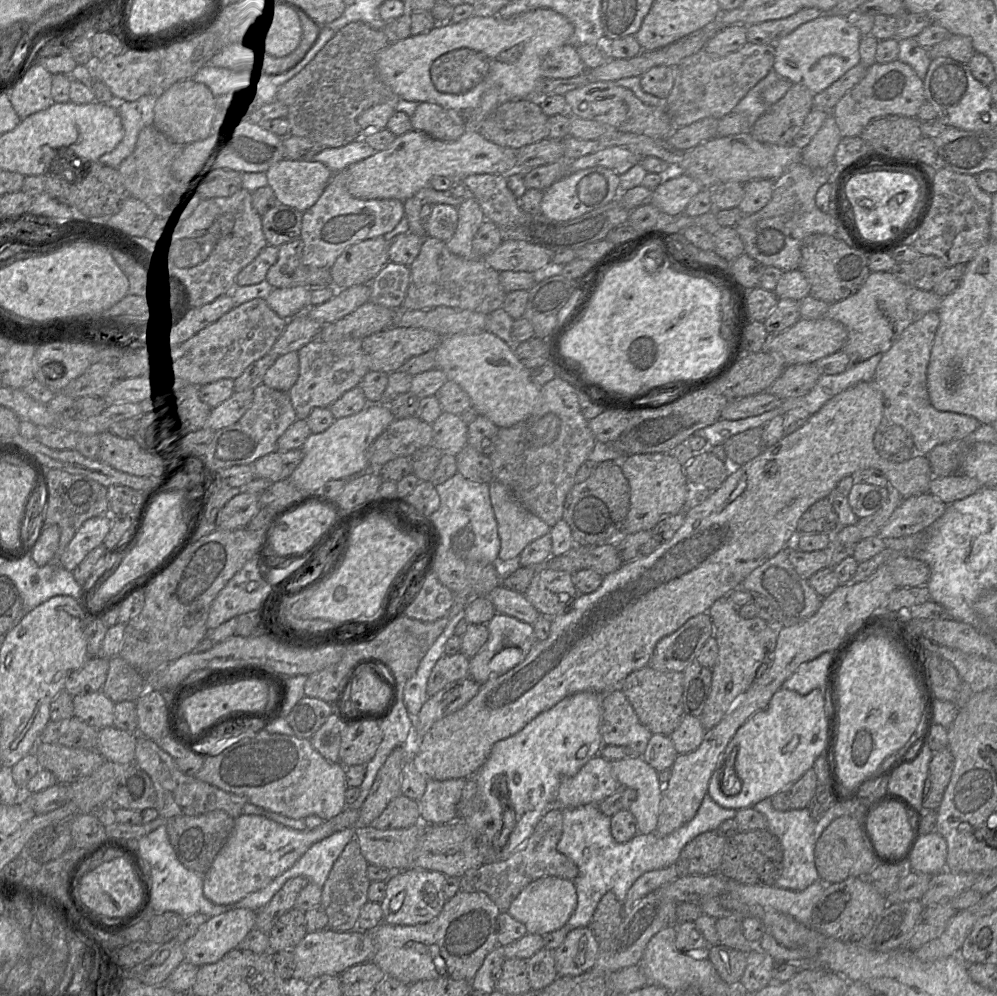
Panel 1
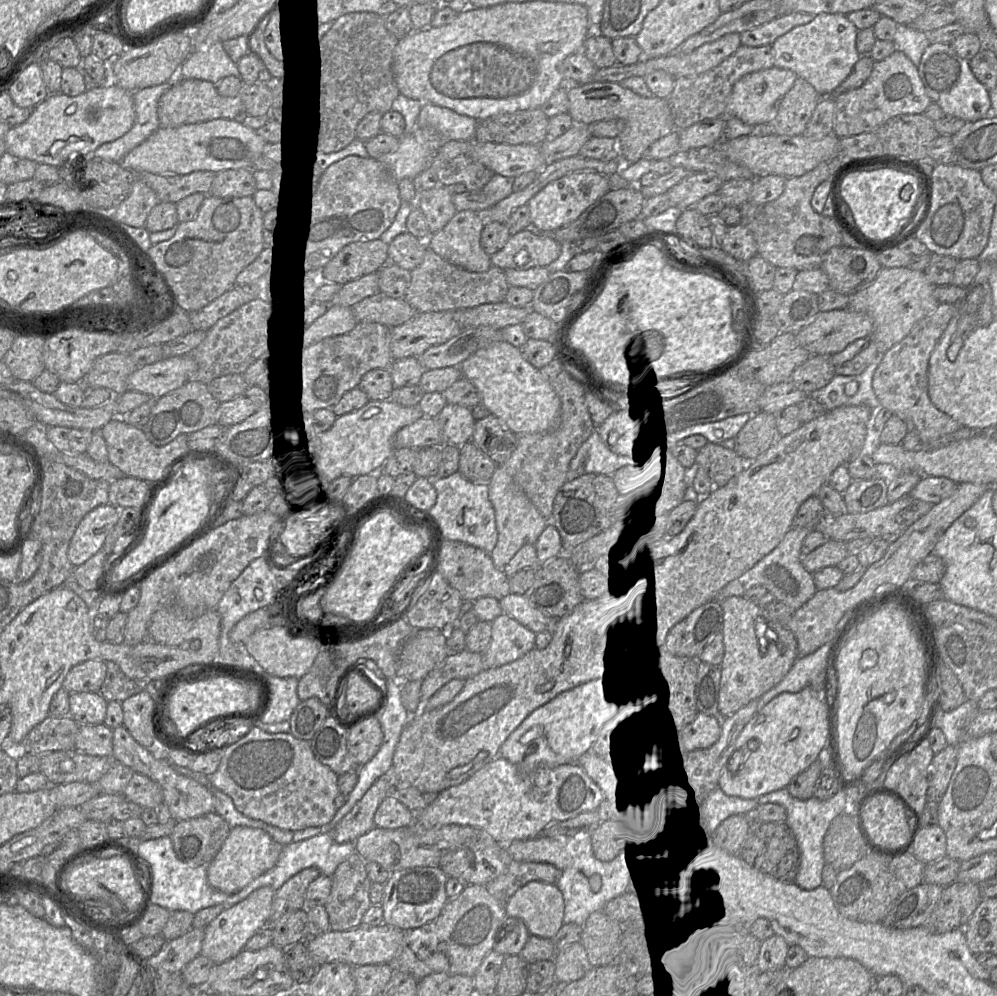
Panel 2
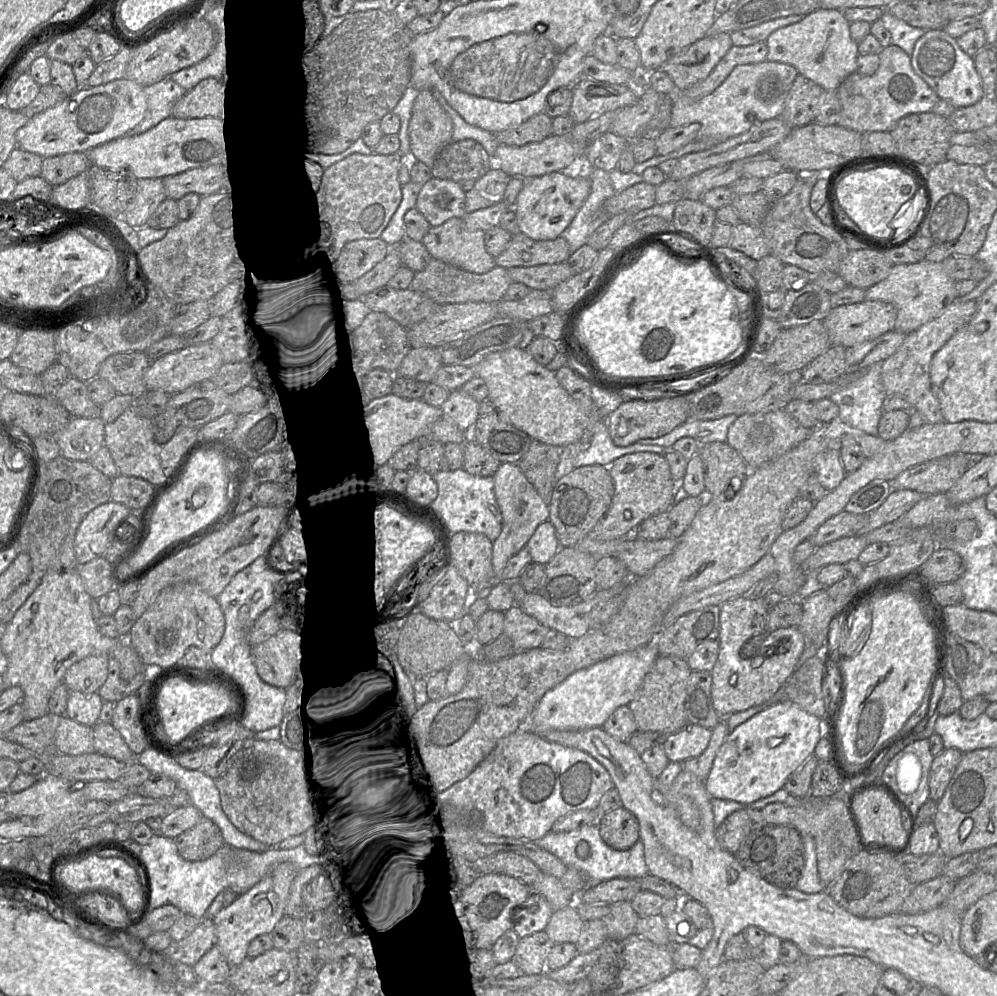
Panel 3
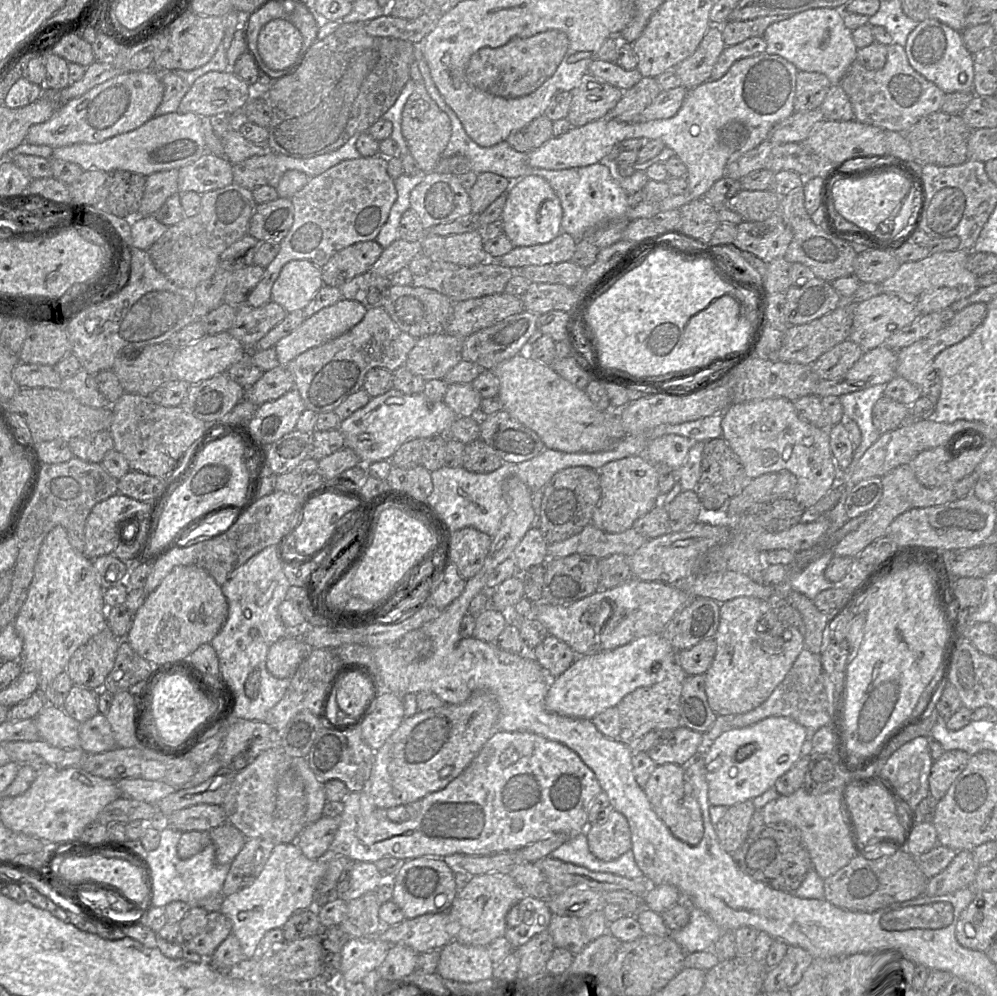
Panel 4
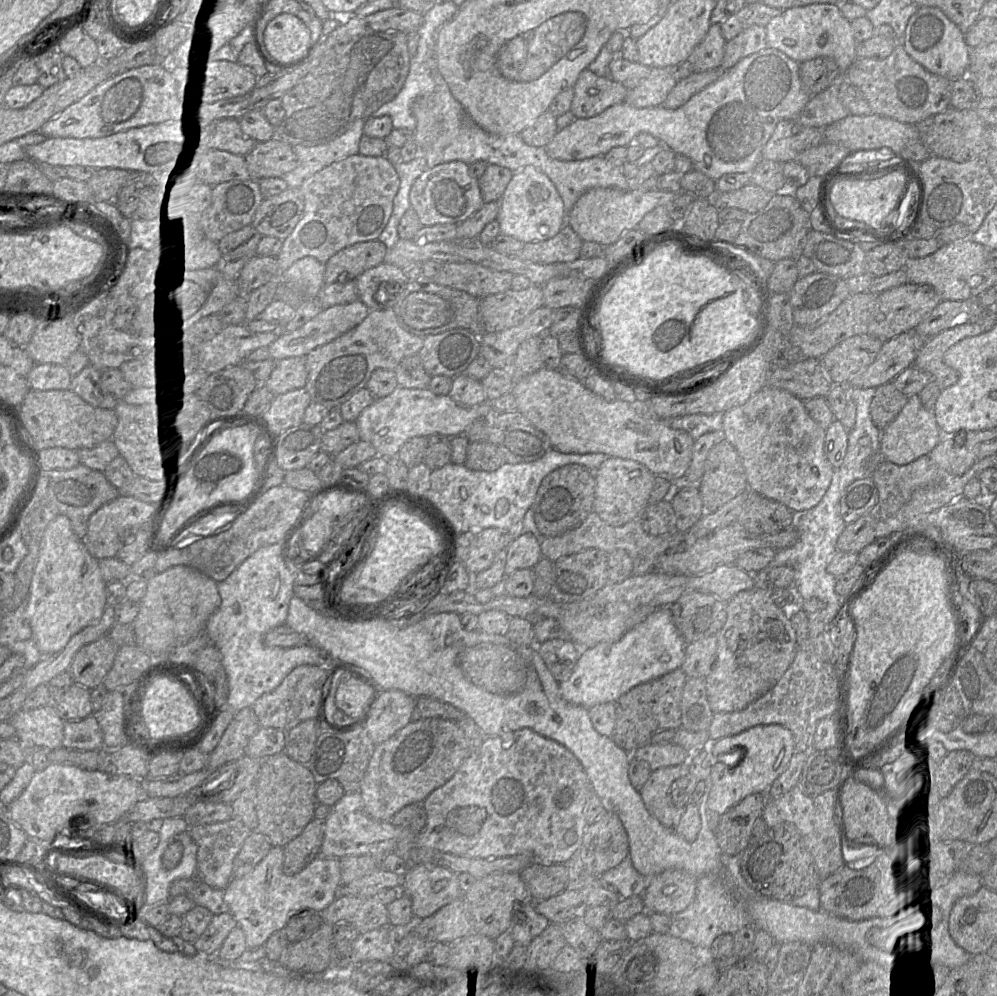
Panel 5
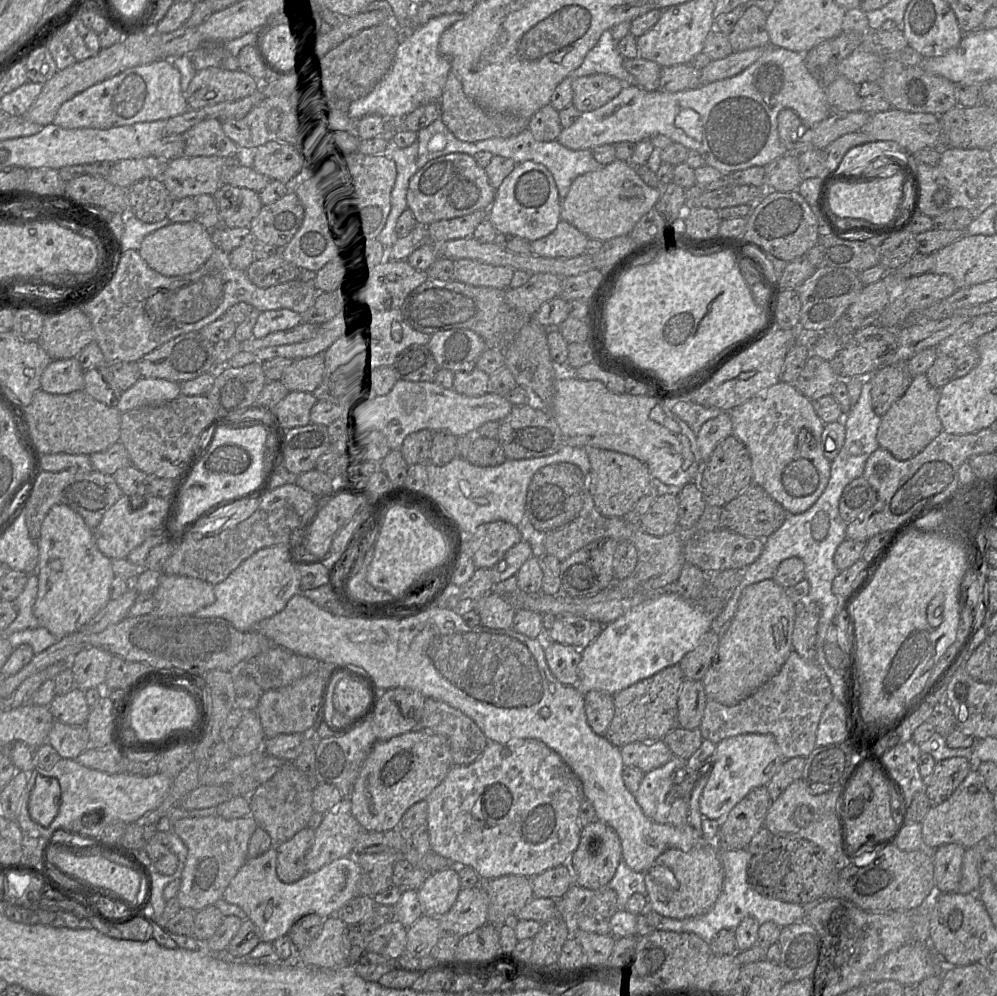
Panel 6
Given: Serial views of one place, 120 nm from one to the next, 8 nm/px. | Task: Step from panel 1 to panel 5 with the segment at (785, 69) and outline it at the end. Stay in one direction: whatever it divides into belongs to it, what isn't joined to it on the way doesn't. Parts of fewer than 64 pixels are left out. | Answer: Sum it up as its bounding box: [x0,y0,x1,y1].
[766,4,858,74]

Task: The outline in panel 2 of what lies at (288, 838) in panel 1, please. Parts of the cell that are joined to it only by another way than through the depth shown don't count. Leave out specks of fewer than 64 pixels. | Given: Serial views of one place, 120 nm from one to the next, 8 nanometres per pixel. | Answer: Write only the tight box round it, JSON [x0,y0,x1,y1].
[207,827,283,894]

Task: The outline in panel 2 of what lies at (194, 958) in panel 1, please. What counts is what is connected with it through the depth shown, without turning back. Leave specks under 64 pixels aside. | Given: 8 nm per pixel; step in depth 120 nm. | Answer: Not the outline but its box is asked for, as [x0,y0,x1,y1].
[201,887,275,964]

